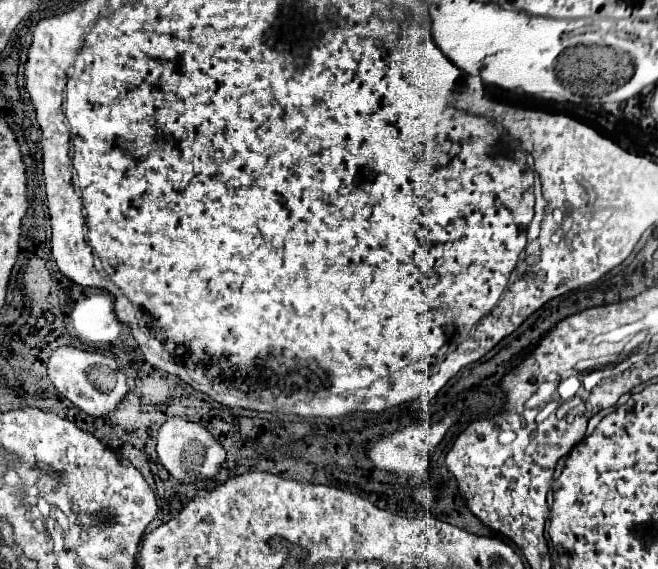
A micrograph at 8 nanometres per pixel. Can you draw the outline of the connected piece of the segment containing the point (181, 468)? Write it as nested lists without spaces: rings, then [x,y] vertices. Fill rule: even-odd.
[[[169,418],[157,434],[157,454],[161,464],[183,484],[191,484],[201,478],[215,478],[221,464],[225,462],[226,451],[201,424],[189,422],[187,418]],[[197,476],[197,478],[195,478]]]

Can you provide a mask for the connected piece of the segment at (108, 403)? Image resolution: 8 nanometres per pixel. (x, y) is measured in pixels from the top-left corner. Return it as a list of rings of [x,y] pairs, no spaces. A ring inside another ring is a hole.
[[[59,346],[47,362],[47,374],[55,384],[55,388],[67,400],[71,400],[77,408],[81,408],[85,414],[91,414],[91,416],[105,416],[127,394],[125,376],[119,372],[115,360],[105,354],[91,354],[81,348]]]

